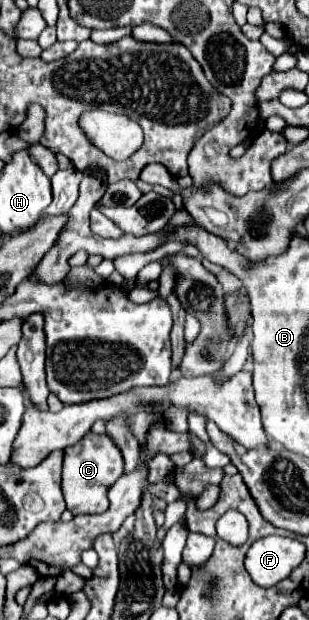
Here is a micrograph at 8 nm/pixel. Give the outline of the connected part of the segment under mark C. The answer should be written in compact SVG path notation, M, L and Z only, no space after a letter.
M87 433L79 443L65 449L61 489L65 495L67 509L73 515L91 515L107 511L109 507L107 491L121 475L123 475L123 457L115 447L115 443L107 435Z

